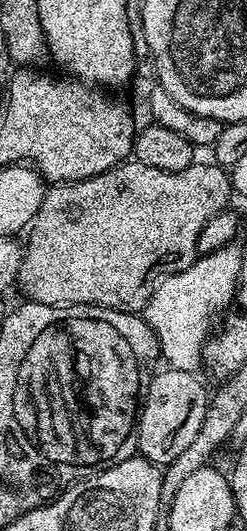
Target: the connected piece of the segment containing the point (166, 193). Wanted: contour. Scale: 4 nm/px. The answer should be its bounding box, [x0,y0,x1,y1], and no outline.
[16,158,231,313]

